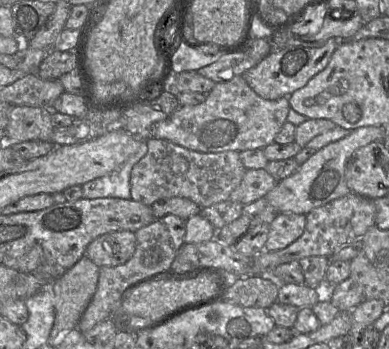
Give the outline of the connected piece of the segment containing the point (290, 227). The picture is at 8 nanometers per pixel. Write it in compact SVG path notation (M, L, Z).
M279 213L269 224L264 250L278 251L287 247L302 235L305 224L304 214Z

